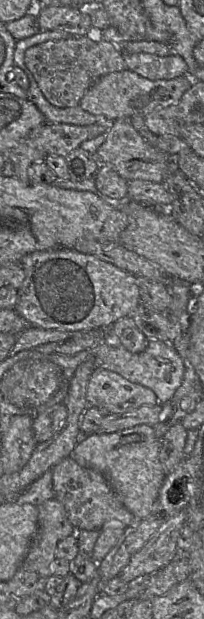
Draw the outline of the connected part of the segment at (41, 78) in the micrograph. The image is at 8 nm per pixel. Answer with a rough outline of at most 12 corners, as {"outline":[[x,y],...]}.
{"outline":[[92,34],[32,46],[24,60],[46,99],[77,106],[100,77],[127,69]]}

